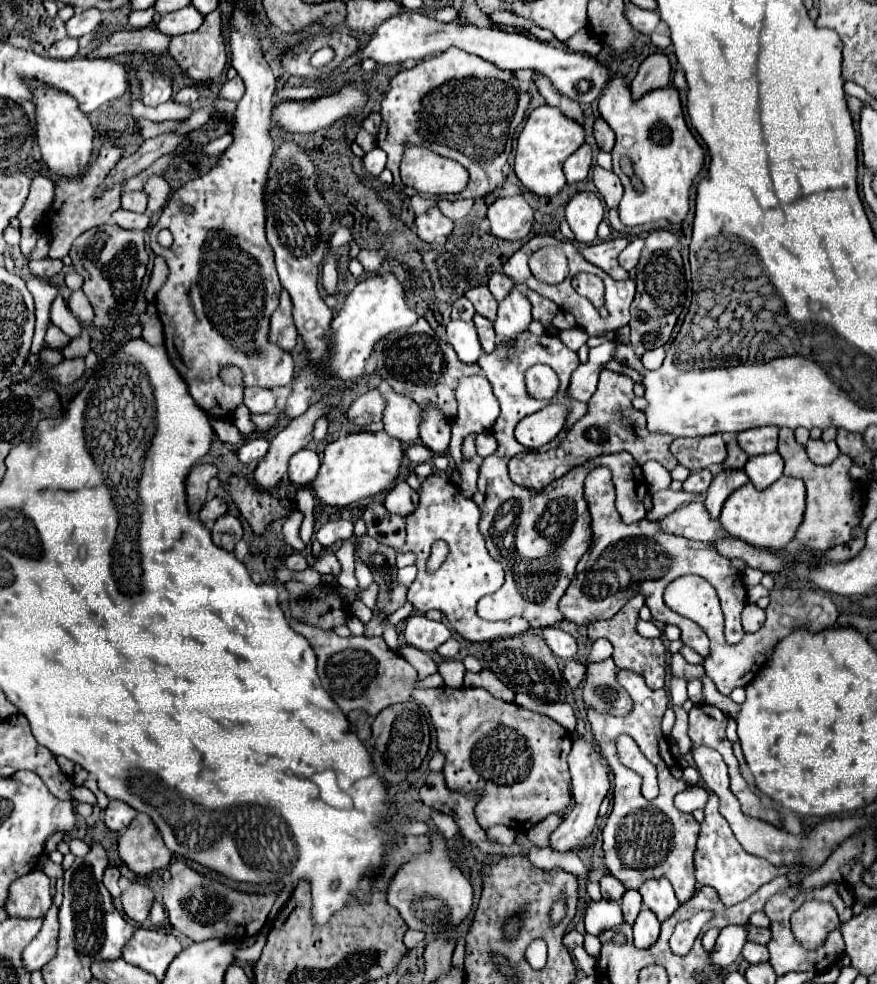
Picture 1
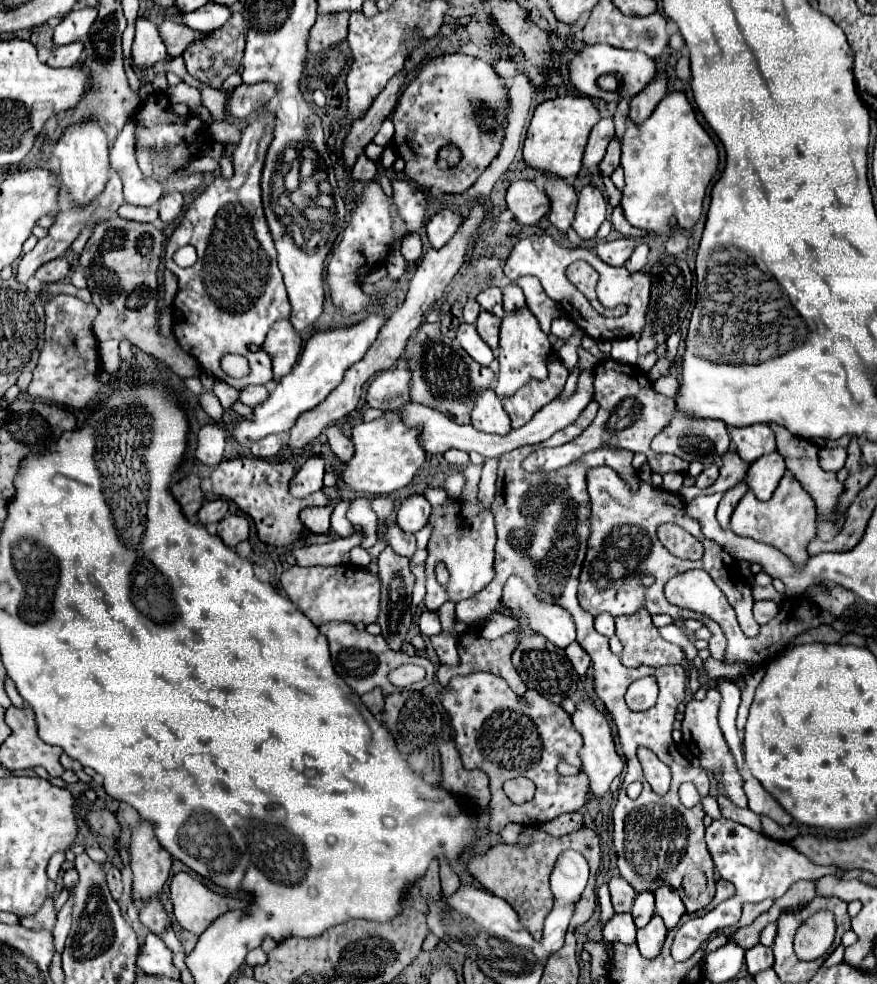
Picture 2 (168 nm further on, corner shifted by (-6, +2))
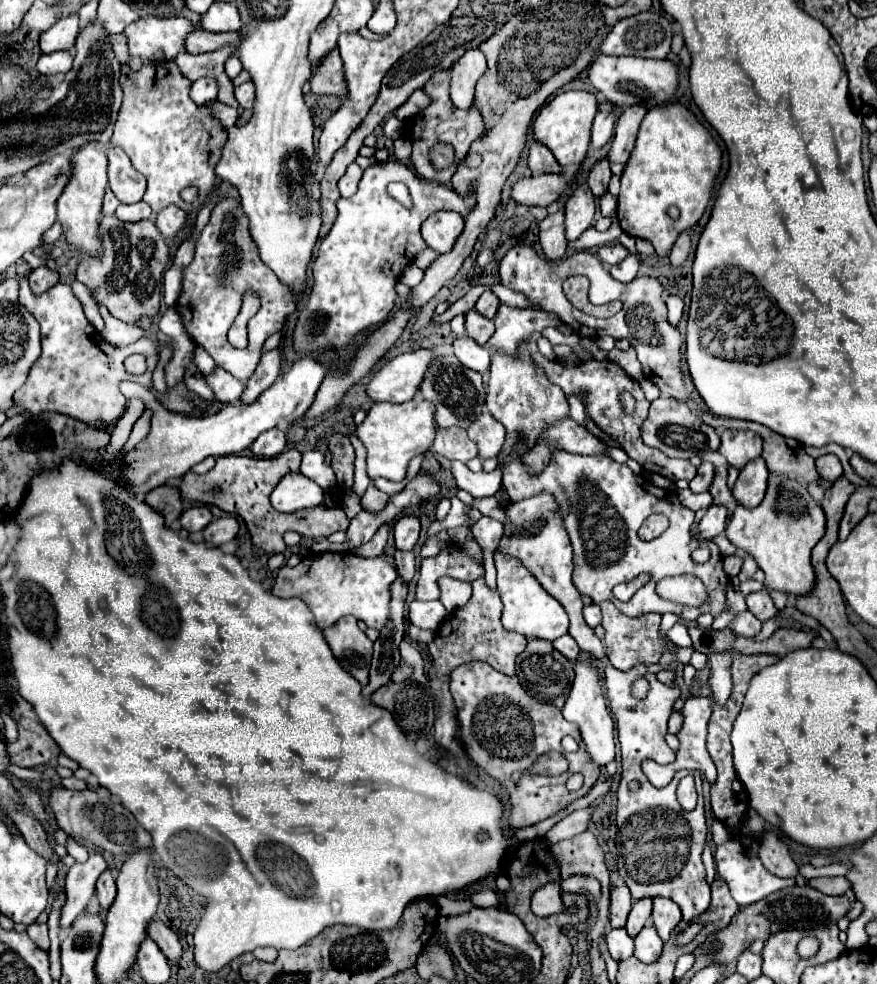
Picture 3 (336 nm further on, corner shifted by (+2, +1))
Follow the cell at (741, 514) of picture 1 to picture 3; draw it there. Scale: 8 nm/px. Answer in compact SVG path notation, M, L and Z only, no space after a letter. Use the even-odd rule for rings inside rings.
M769 474L763 502L757 508L737 506L725 534L737 550L753 556L765 572L763 588L781 590L795 598L813 590L815 572L811 566L811 548L825 534L825 514L821 504L811 498L805 484L783 474Z

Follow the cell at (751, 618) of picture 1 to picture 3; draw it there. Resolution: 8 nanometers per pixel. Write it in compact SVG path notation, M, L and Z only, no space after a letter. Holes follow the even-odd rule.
M767 590L751 592L751 594L747 596L747 608L749 608L749 612L753 612L761 622L777 616L777 608L773 606L771 596L769 596Z

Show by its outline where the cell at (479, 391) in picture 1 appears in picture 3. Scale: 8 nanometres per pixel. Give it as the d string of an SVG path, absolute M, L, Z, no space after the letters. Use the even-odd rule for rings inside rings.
M485 412L471 424L469 438L477 444L479 458L495 458L505 442L503 424L499 424L489 412Z

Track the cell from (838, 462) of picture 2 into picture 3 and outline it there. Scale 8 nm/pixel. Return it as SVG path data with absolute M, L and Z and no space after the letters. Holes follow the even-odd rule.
M827 454L827 456L821 456L817 458L817 472L823 480L829 480L829 482L835 482L841 474L843 474L843 468L841 468L841 462L835 454Z

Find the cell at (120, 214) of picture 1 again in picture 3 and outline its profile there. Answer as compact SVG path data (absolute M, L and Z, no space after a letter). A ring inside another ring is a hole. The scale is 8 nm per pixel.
M135 202L135 204L119 204L119 208L115 210L115 216L123 222L137 222L137 220L145 220L151 216L151 208L147 202Z

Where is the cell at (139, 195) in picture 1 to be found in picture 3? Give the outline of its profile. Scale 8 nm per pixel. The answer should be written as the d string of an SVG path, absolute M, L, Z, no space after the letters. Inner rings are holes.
M111 148L109 156L115 156L109 160L109 188L123 204L139 202L145 194L145 176L141 176L133 164L123 158L125 152L121 148Z

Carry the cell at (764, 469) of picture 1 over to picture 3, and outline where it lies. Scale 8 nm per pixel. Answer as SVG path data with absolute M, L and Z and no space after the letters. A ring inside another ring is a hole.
M755 458L751 460L741 472L739 478L733 486L733 496L737 498L737 502L745 508L755 508L759 506L759 502L765 496L765 488L767 488L767 476L769 470L765 466L763 458Z

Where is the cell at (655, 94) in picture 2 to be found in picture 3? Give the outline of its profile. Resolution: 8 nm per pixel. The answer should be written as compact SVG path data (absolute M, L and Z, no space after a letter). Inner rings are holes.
M629 106L629 108L623 110L623 114L617 120L617 128L615 128L615 138L611 142L611 150L607 154L609 162L625 164L629 160L629 154L635 148L639 124L641 124L645 112L647 110L643 106Z

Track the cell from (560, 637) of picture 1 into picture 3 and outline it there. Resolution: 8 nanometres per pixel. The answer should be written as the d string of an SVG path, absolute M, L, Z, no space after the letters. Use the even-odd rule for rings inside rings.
M495 550L493 560L495 560L495 568L497 568L497 590L499 590L501 602L503 602L503 616L501 616L503 628L523 634L529 640L543 638L543 640L553 642L555 638L567 634L567 628L569 628L567 612L555 598L551 598L545 592L545 588L537 582L537 578L517 558L513 558L509 554Z

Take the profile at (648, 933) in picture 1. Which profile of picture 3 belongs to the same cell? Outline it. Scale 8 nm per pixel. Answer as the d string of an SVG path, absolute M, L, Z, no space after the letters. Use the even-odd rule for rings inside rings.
M647 924L647 928L643 928L643 932L639 932L639 936L635 938L635 956L645 964L655 962L661 956L661 948L663 940L655 932L653 924Z

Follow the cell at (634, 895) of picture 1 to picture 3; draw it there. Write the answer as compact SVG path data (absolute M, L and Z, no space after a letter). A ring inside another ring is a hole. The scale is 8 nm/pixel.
M649 898L637 900L637 902L633 904L633 910L631 910L629 920L627 920L627 926L625 926L625 930L629 932L631 938L635 938L635 936L641 932L641 928L649 922L651 910L653 910L653 902L651 902Z

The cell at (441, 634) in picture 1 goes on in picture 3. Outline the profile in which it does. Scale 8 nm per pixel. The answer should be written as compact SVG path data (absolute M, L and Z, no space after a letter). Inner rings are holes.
M413 600L409 604L409 622L415 624L417 628L437 630L445 618L447 618L447 610L439 600L433 600L433 602Z

